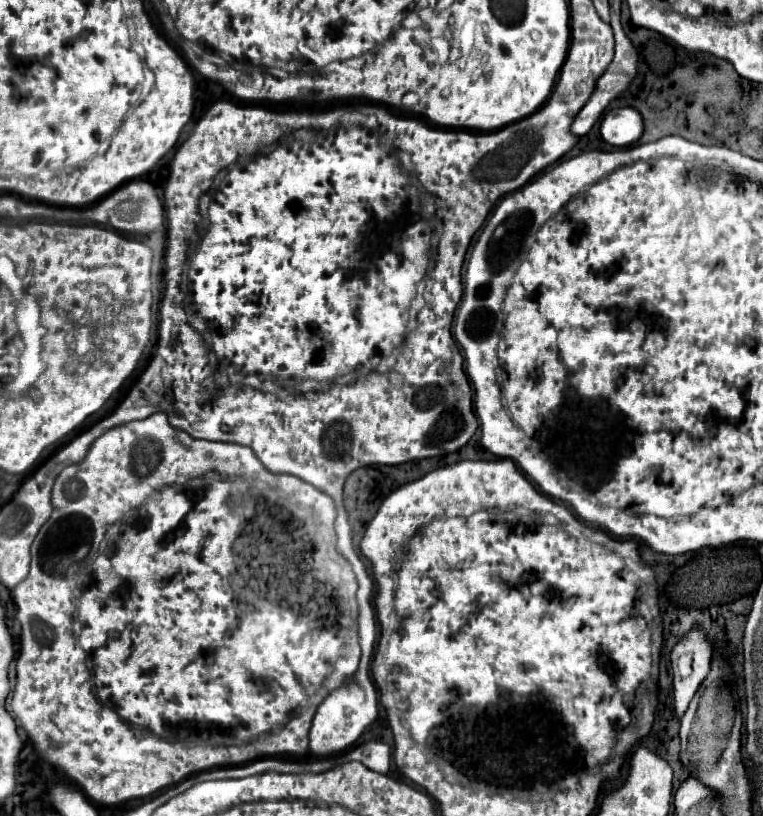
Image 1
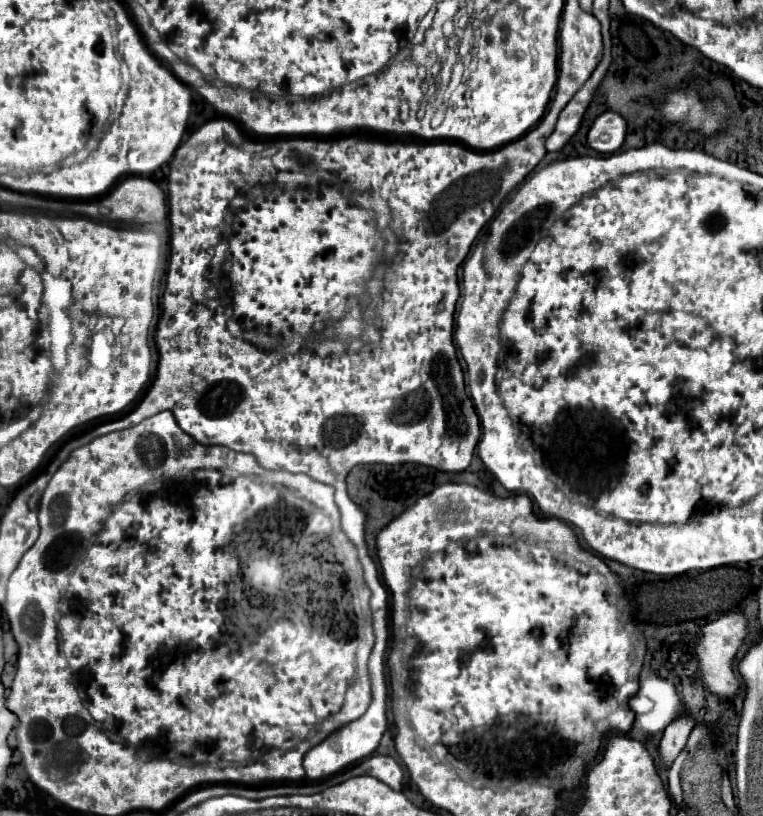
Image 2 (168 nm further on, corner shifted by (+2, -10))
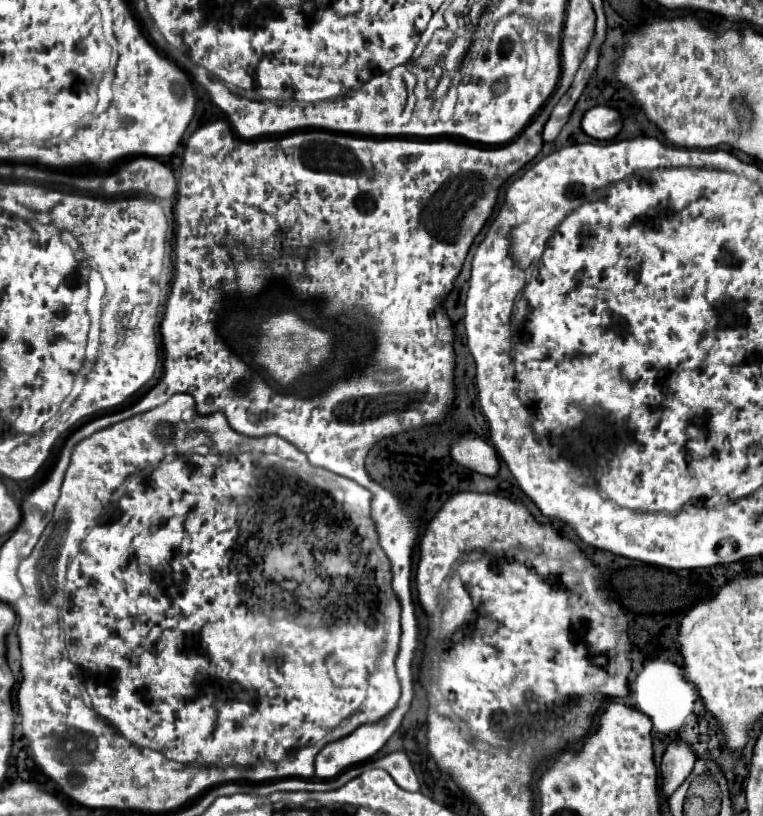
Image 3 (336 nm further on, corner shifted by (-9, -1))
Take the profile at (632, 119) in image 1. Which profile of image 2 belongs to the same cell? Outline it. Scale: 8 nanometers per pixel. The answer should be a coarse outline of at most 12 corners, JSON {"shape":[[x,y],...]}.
{"shape":[[616,112],[600,114],[586,134],[600,154],[620,150],[626,120]]}

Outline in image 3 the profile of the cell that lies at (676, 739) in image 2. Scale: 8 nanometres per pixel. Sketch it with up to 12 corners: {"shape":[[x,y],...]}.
{"shape":[[675,739],[661,761],[669,797],[691,773],[695,751]]}

